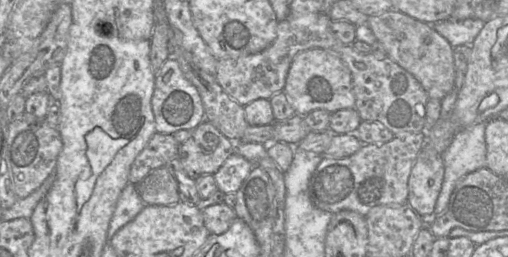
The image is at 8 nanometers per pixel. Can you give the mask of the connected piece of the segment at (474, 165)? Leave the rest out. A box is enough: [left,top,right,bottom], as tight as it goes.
[434,120,491,215]

